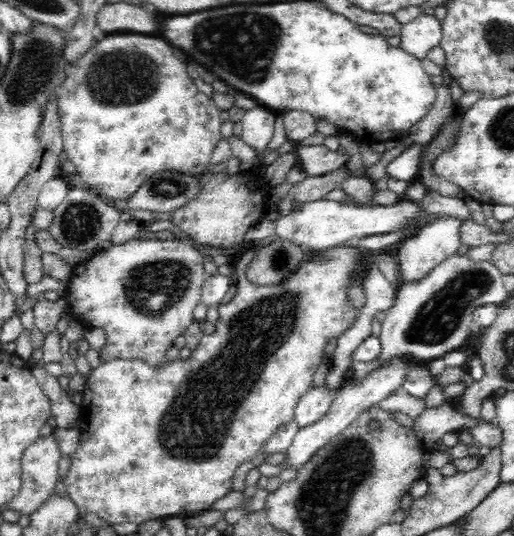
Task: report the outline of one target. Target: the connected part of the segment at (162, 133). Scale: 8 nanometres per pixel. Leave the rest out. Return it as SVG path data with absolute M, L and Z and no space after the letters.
M109 33L103 38L95 40L74 63L66 70L66 79L60 84L57 96L57 115L59 115L59 124L61 127L61 136L63 139L65 154L68 159L75 164L76 172L85 184L107 198L129 201L134 193L141 187L141 184L161 171L177 171L184 175L201 176L211 165L211 156L217 143L224 138L221 134L220 109L212 102L212 99L197 89L197 85L187 73L186 63L179 60L179 57L173 54L173 48L153 36L141 36L141 34Z

